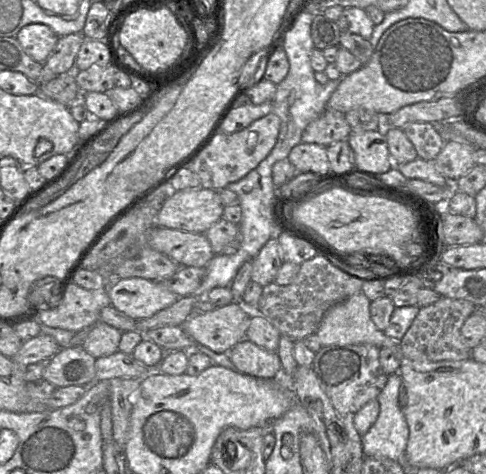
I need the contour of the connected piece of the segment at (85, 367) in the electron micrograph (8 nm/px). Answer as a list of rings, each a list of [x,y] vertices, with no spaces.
[[[81,346],[60,348],[46,362],[42,378],[55,387],[84,386],[96,379],[95,361]]]

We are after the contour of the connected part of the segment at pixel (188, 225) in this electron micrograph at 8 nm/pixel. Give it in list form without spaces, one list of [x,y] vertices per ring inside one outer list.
[[[199,187],[172,191],[156,216],[156,226],[204,234],[223,216],[217,191]]]

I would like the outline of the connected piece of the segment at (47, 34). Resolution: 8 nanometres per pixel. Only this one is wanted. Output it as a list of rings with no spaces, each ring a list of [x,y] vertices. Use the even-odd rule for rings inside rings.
[[[31,23],[20,29],[16,39],[27,55],[37,62],[44,63],[59,36],[45,24]]]

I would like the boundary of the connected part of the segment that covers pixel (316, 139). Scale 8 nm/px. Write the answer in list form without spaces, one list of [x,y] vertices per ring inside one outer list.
[[[325,109],[305,128],[301,141],[302,143],[315,143],[328,147],[337,141],[347,139],[350,133],[351,127],[346,121],[345,113]]]

